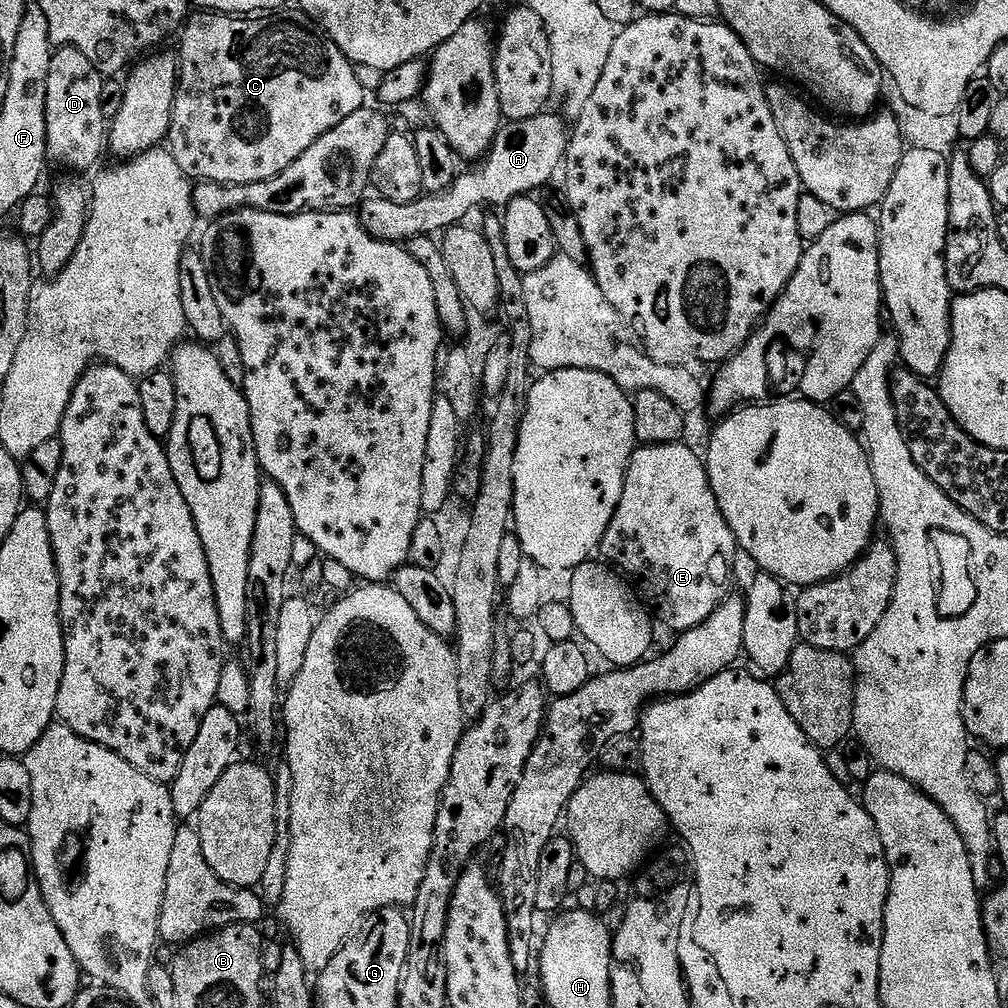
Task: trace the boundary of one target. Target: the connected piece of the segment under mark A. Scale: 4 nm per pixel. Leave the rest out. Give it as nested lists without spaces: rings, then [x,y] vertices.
[[[545,110],[540,115],[529,120],[514,120],[505,123],[500,133],[494,138],[492,147],[486,155],[475,166],[467,172],[461,171],[456,180],[449,186],[447,192],[434,192],[421,195],[419,200],[411,202],[397,202],[387,198],[376,198],[380,200],[365,199],[359,205],[358,215],[360,224],[372,235],[375,240],[386,240],[389,242],[407,242],[413,236],[432,236],[443,233],[449,228],[455,228],[461,223],[460,220],[467,212],[480,208],[483,204],[500,204],[506,206],[514,198],[538,193],[552,180],[551,176],[561,171],[564,157],[567,154],[570,128],[559,115]]]

